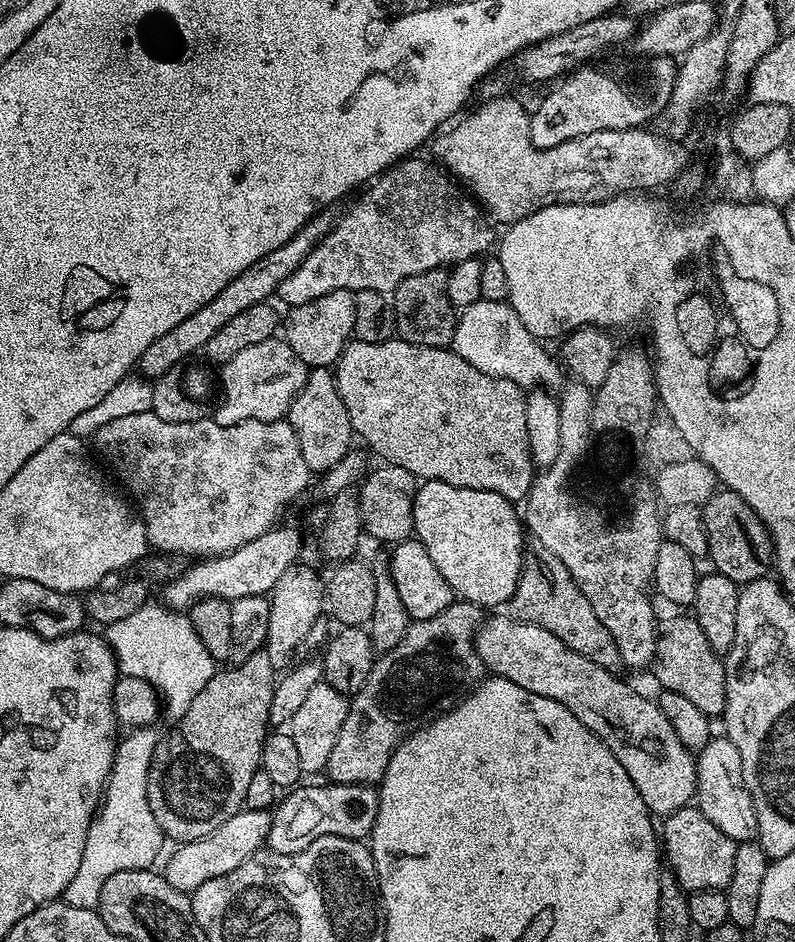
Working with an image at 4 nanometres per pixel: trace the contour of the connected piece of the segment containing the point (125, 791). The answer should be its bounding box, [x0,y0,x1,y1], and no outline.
[62,726,166,909]

